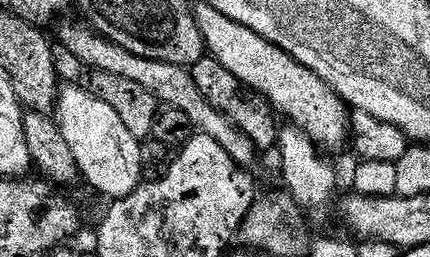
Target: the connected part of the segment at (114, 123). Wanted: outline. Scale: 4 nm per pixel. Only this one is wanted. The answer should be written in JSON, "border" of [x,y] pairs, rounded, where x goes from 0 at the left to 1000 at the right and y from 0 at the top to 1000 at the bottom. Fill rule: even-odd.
{"border":[[[142,339],[126,424],[130,490],[172,599],[193,712],[251,763],[253,782],[279,778],[330,712],[328,549],[293,506],[265,412],[237,397],[202,339],[195,342]]]}

